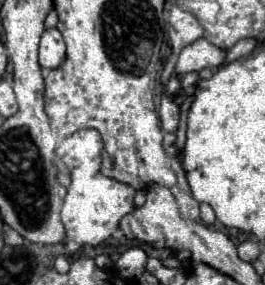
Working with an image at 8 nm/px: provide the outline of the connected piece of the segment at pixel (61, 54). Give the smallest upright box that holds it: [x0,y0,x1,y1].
[40,27,66,69]

